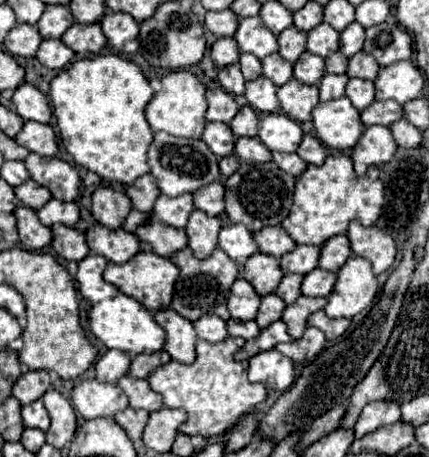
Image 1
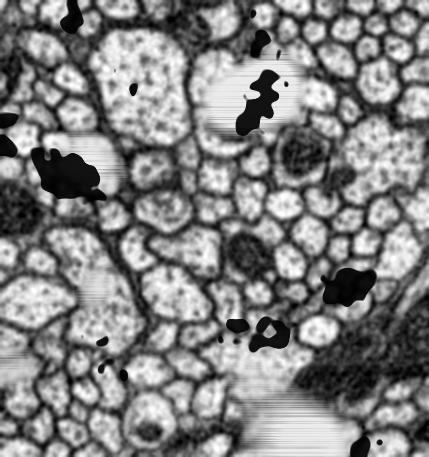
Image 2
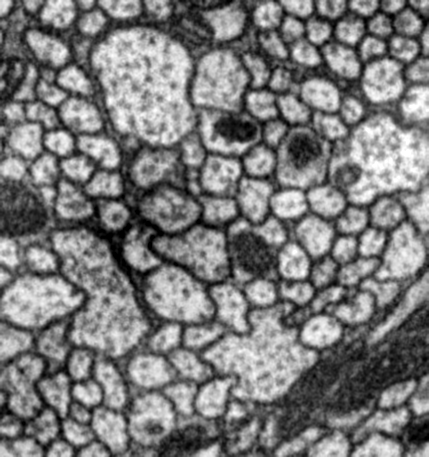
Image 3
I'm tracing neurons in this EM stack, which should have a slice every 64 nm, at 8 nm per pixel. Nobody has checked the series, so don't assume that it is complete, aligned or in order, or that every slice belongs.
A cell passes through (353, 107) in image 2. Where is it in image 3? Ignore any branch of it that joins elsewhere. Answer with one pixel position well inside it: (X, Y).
(352, 111)

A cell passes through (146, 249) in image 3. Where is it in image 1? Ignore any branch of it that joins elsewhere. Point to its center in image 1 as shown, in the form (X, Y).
(90, 272)

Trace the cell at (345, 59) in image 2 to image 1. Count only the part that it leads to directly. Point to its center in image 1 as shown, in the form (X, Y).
(298, 100)

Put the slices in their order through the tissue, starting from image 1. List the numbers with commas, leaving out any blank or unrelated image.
1, 2, 3

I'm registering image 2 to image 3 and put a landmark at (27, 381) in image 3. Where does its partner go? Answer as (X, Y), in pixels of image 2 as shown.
(27, 381)

